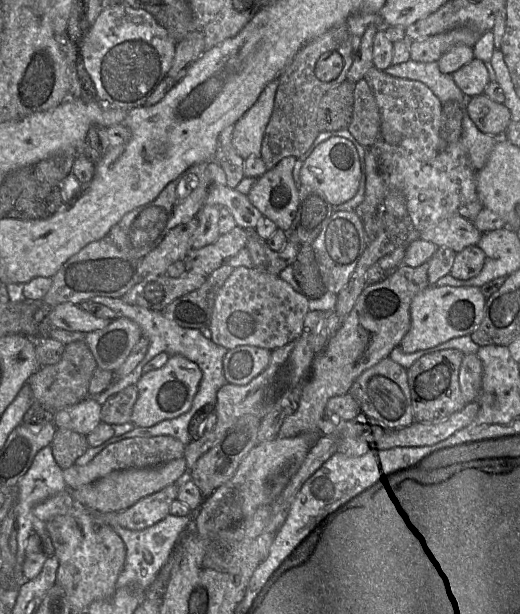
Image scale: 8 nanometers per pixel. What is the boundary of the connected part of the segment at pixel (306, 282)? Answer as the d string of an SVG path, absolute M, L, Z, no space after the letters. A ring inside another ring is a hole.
M311 245L299 247L291 267L301 294L308 300L319 299L327 292Z

